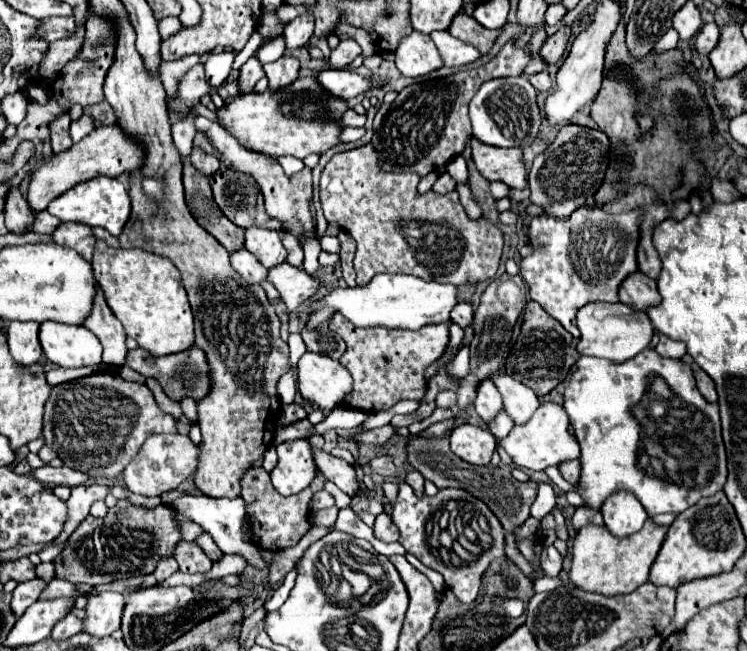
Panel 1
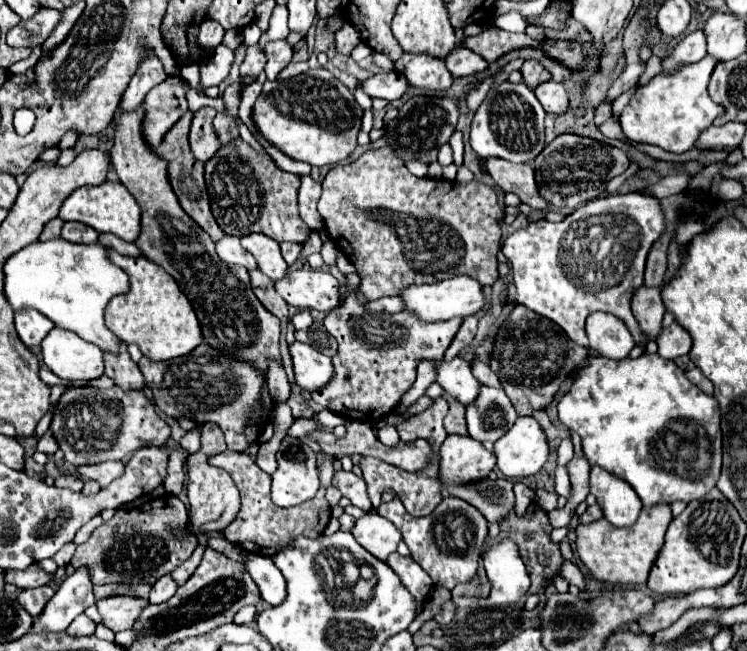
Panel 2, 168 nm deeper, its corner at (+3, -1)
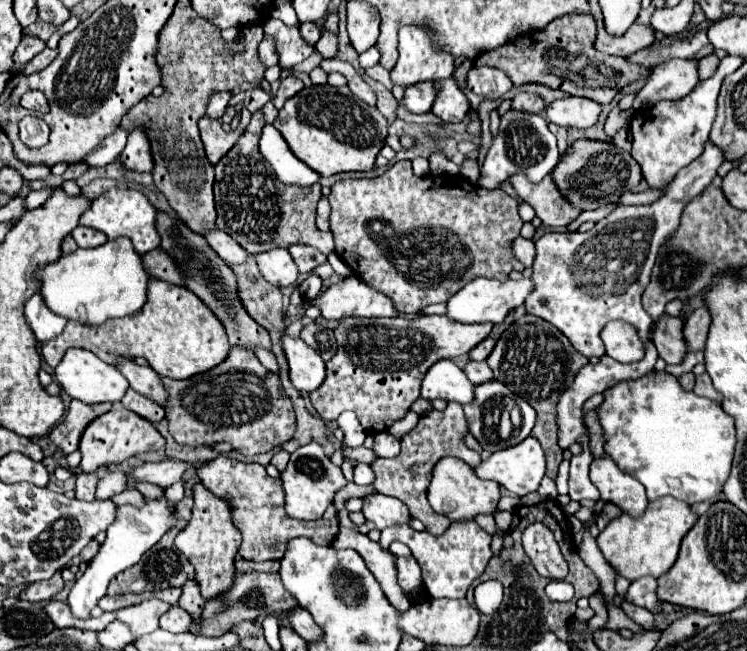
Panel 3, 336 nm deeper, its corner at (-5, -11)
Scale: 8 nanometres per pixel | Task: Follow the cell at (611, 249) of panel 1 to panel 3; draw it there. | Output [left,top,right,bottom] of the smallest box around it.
[525,140,725,374]

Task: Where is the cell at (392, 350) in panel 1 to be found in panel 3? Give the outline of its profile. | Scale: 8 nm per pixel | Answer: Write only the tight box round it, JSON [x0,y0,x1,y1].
[311,316,493,432]

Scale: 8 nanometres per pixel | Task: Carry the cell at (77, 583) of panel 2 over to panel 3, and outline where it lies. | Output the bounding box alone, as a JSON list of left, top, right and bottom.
[67,498,175,618]

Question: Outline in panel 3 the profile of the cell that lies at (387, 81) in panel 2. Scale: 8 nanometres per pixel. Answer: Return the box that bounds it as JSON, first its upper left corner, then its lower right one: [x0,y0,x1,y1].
[399,82,435,114]

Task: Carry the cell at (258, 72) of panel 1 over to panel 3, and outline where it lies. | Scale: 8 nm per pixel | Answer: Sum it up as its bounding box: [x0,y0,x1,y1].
[259,36,279,68]

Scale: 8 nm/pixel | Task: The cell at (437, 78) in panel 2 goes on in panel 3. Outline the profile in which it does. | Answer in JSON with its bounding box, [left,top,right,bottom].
[431,80,469,122]

